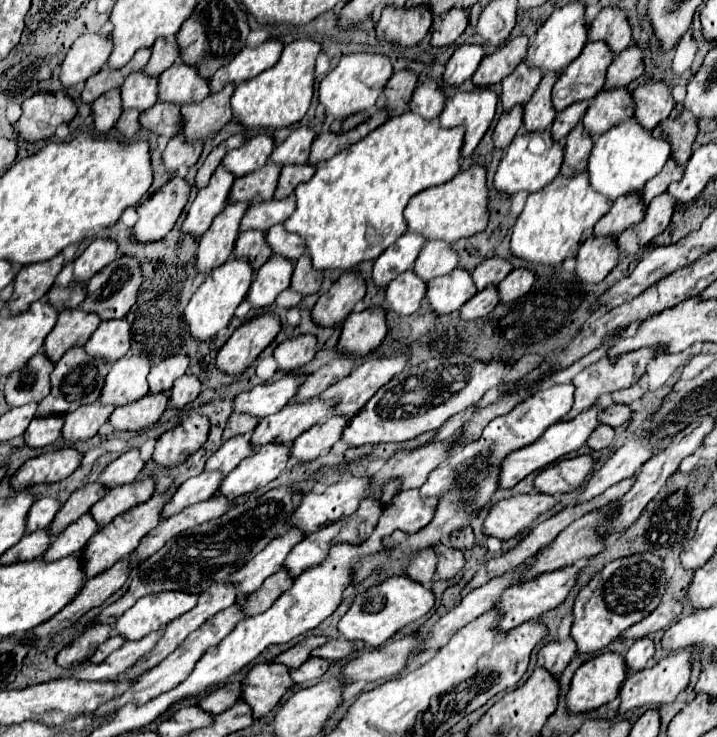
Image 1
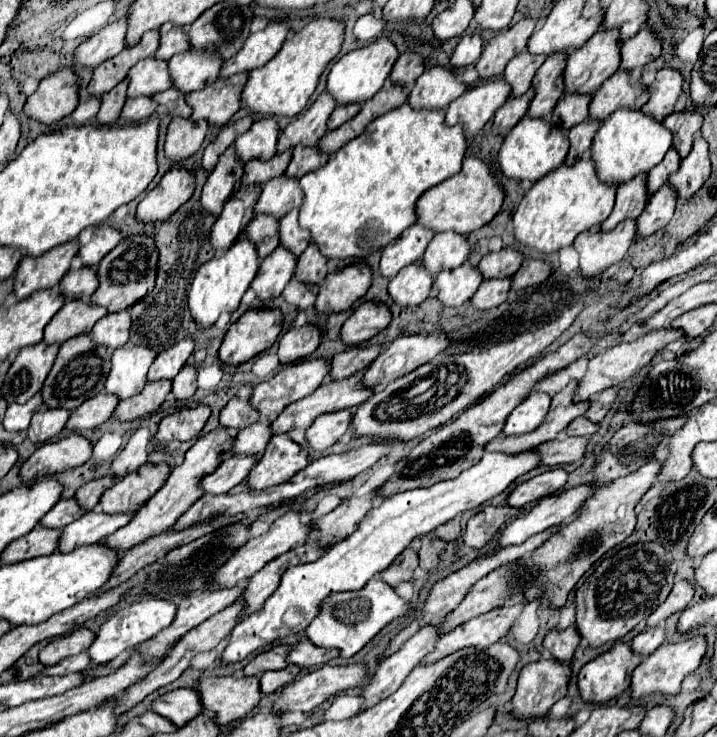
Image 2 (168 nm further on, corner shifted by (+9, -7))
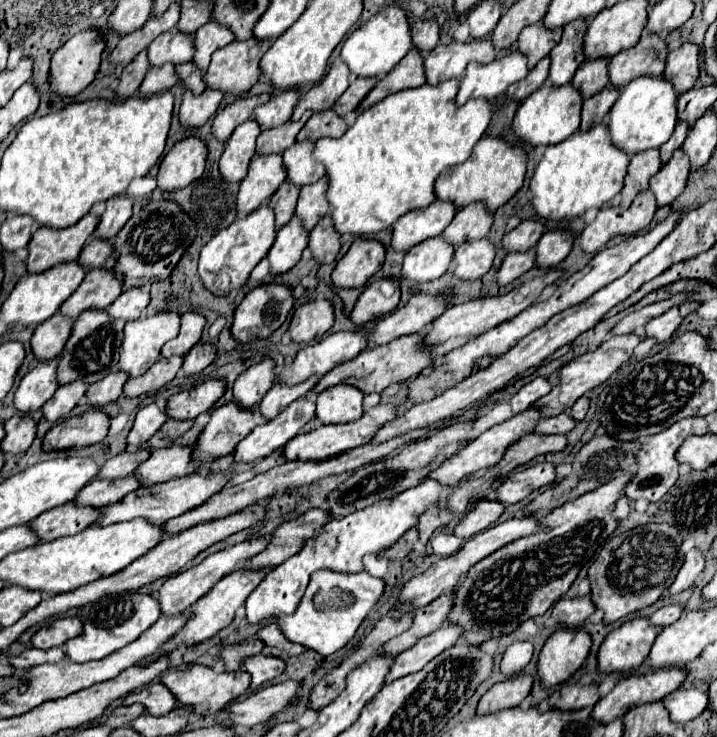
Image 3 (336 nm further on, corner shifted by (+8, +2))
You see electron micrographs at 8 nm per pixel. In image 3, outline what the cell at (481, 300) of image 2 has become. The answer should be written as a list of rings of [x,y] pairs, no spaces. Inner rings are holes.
[[[530,249],[524,253],[508,253],[502,267],[498,269],[496,281],[498,281],[498,285],[508,285],[510,281],[518,279],[534,265],[536,265],[536,249]]]

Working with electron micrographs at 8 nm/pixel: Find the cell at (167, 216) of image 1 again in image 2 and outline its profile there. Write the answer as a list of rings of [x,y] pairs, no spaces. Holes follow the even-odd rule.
[[[183,168],[169,170],[161,182],[139,202],[137,220],[143,224],[153,224],[167,220],[175,210],[185,204],[195,190],[195,178]]]

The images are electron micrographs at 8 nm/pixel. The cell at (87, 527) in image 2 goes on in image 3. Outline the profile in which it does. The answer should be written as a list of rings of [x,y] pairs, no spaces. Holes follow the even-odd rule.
[[[192,473],[186,477],[178,477],[172,481],[164,481],[164,483],[156,483],[156,485],[148,485],[148,487],[138,487],[136,491],[132,491],[128,495],[128,499],[122,499],[110,507],[104,507],[104,515],[100,517],[100,525],[112,525],[112,523],[120,523],[120,521],[130,521],[134,517],[144,517],[152,523],[166,523],[172,517],[178,517],[198,505],[202,505],[204,501],[208,501],[212,495],[216,495],[218,491],[222,491],[226,485],[230,483],[230,475],[224,473]]]

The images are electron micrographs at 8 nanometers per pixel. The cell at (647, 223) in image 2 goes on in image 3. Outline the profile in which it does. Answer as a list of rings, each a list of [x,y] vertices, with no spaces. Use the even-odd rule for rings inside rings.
[[[676,149],[670,161],[662,165],[662,169],[650,179],[650,191],[656,195],[658,207],[670,205],[684,191],[688,173],[688,159],[684,159],[682,149]]]

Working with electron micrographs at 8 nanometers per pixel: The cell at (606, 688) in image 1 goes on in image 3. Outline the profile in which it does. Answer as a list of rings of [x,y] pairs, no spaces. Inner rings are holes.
[[[636,617],[610,631],[598,651],[600,671],[630,671],[642,665],[662,627],[652,627],[648,617]]]

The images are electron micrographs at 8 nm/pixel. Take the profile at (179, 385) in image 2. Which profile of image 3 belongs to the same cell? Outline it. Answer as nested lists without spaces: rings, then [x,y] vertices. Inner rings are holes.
[[[200,341],[186,355],[182,369],[184,369],[186,375],[196,375],[202,369],[206,369],[214,361],[214,357],[216,357],[216,347],[212,343],[202,343]]]

